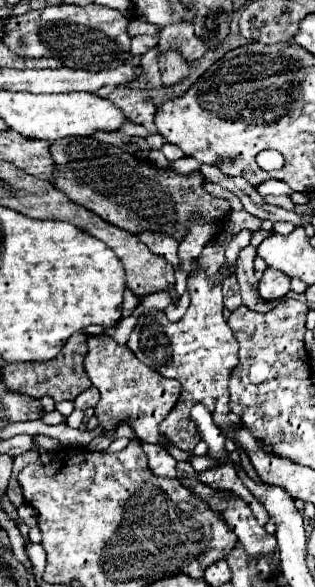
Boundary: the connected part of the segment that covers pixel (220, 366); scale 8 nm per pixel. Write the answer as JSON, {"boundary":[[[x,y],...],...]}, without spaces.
{"boundary":[[[195,262],[187,278],[187,290],[191,294],[191,306],[179,322],[173,324],[165,318],[163,312],[151,310],[139,318],[135,330],[129,336],[127,348],[151,370],[159,372],[165,378],[175,378],[183,384],[183,392],[177,406],[161,424],[161,432],[169,438],[169,442],[173,442],[173,446],[191,452],[199,444],[201,436],[189,414],[193,404],[199,402],[207,406],[221,432],[225,432],[225,436],[233,440],[239,448],[233,426],[241,426],[241,418],[237,418],[237,414],[229,410],[229,378],[233,368],[237,368],[239,364],[239,346],[223,318],[225,306],[221,286],[213,286],[213,278],[209,278],[205,272],[197,272]]]}

